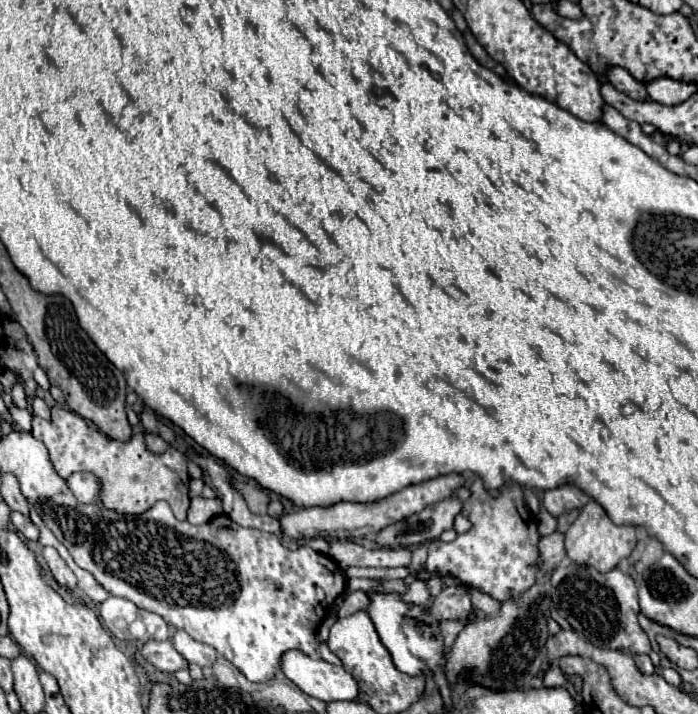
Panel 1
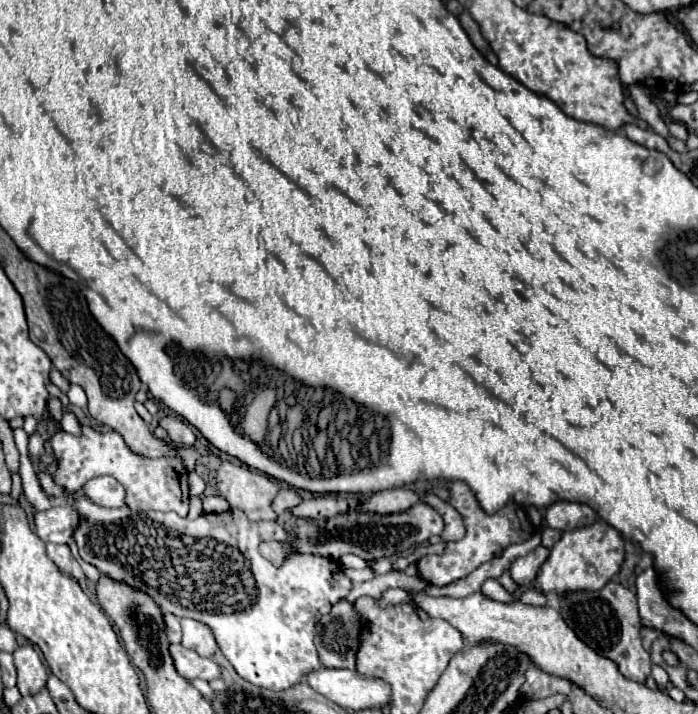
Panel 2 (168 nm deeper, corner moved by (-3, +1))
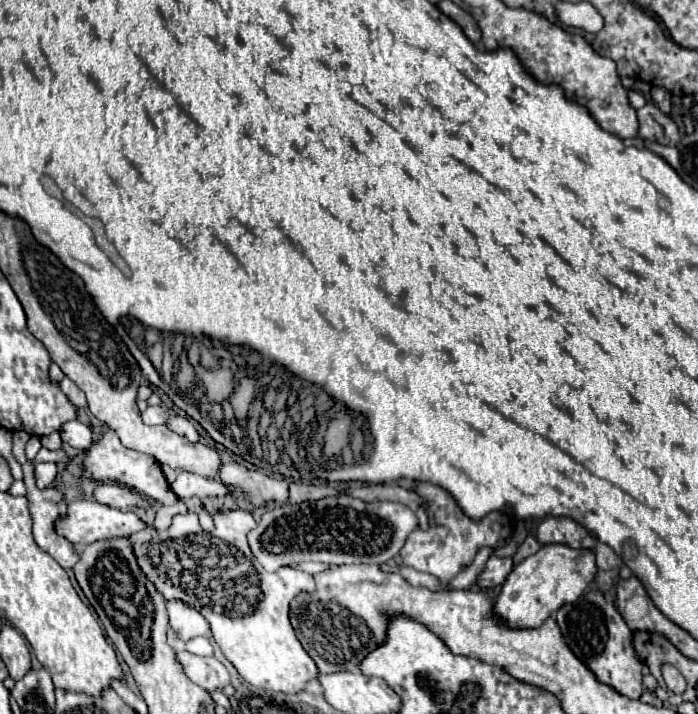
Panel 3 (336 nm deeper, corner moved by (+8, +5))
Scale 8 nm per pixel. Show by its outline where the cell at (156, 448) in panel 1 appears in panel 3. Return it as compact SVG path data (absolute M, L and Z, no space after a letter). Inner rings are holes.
M149 406L143 412L143 422L145 424L167 424L169 422L169 414L163 406Z

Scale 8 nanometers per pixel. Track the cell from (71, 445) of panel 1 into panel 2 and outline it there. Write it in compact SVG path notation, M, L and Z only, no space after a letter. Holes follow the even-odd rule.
M80 426L82 432L76 436L76 434L70 434L70 432L56 432L52 438L50 438L50 446L54 450L54 456L58 460L58 470L54 472L54 480L64 486L68 492L76 492L84 486L84 482L88 478L94 478L94 476L100 476L100 474L110 474L114 476L126 490L126 506L130 510L172 510L180 516L186 516L188 514L188 486L186 482L182 482L180 478L180 472L186 472L180 464L180 458L178 456L162 456L162 458L144 458L140 454L134 454L126 442L122 440L122 436L114 430L110 432L98 432L90 426Z

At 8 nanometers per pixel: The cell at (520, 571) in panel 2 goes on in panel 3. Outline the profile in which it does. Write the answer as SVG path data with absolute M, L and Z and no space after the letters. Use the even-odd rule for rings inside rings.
M497 556L489 558L489 562L485 564L485 570L477 576L479 588L495 588L503 584L511 568L513 568L511 558L497 558Z

